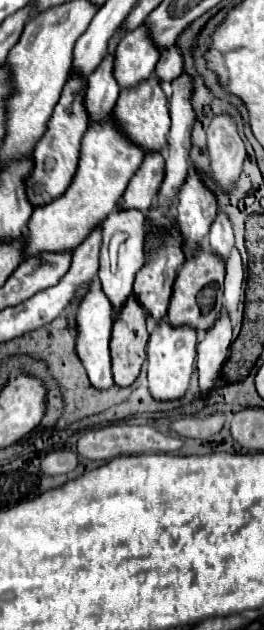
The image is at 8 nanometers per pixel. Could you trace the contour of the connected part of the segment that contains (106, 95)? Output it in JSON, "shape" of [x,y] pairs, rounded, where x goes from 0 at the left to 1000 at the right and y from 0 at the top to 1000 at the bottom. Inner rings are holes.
{"shape":[[[462,41],[432,51],[432,63],[417,63],[417,89],[386,95],[386,102],[341,117],[333,146],[326,146],[326,175],[341,181],[341,194],[394,190],[447,159],[447,133],[417,117],[417,95],[432,95],[432,76],[447,76],[447,63],[470,57]]]}

